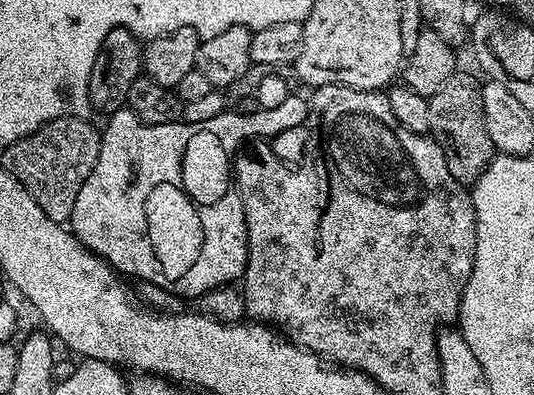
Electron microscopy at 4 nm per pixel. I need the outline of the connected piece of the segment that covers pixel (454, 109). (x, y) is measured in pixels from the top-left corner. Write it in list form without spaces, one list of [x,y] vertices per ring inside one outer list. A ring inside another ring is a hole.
[[[455,70],[454,75],[448,77],[448,81],[444,81],[444,85],[440,85],[440,89],[436,89],[434,95],[429,96],[428,113],[432,117],[429,134],[442,147],[444,157],[448,161],[448,173],[452,173],[452,177],[456,177],[458,183],[472,185],[482,176],[484,169],[488,169],[496,152],[492,145],[492,137],[488,137],[488,125],[484,125],[482,83],[477,74],[476,76],[469,75],[468,72],[462,70]]]

